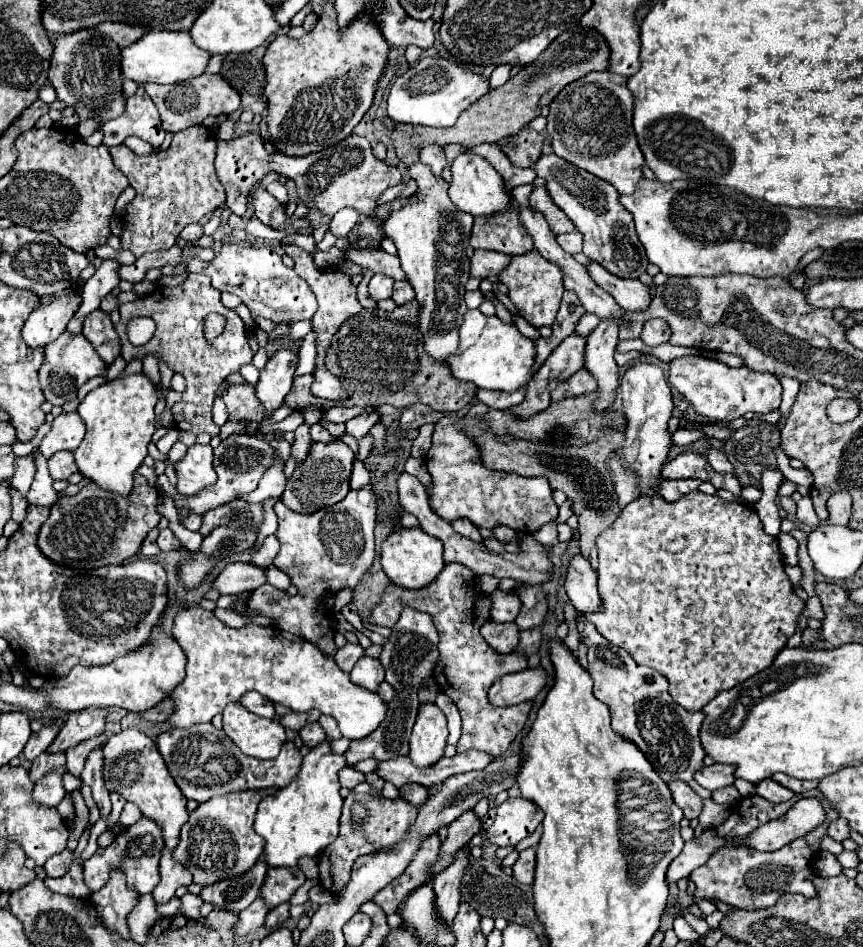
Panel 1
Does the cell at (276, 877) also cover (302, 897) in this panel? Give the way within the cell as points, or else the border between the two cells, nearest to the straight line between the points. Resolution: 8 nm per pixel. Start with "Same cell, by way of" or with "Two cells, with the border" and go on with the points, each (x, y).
Two cells, with the border (288, 902), (290, 898), (295, 894), (295, 892), (305, 883), (306, 880), (308, 880)

